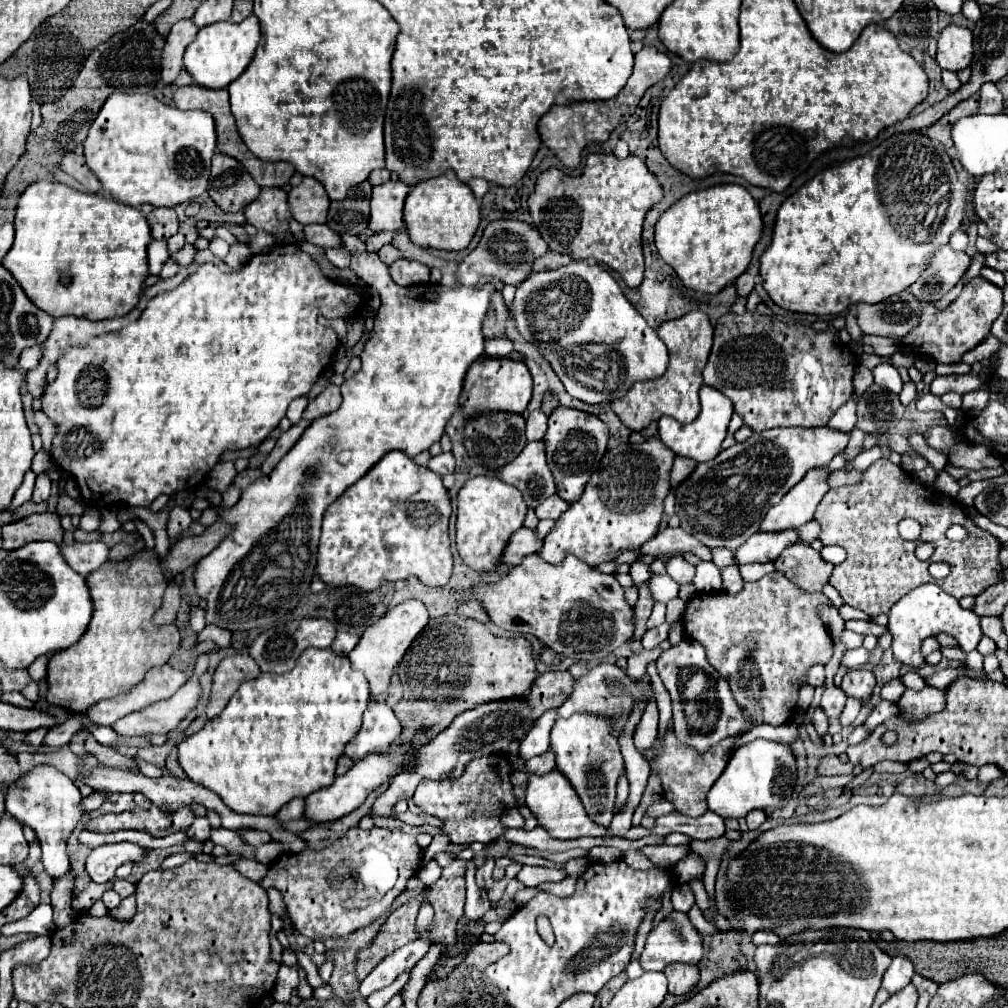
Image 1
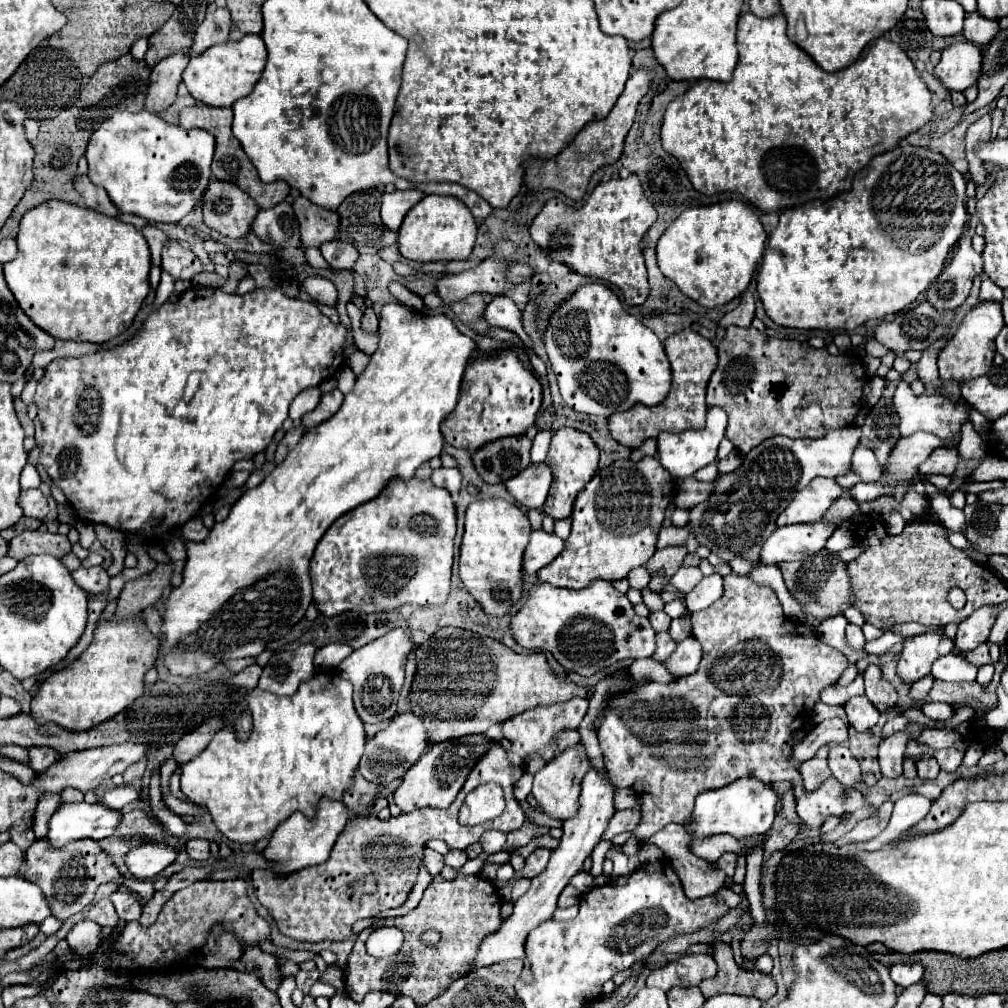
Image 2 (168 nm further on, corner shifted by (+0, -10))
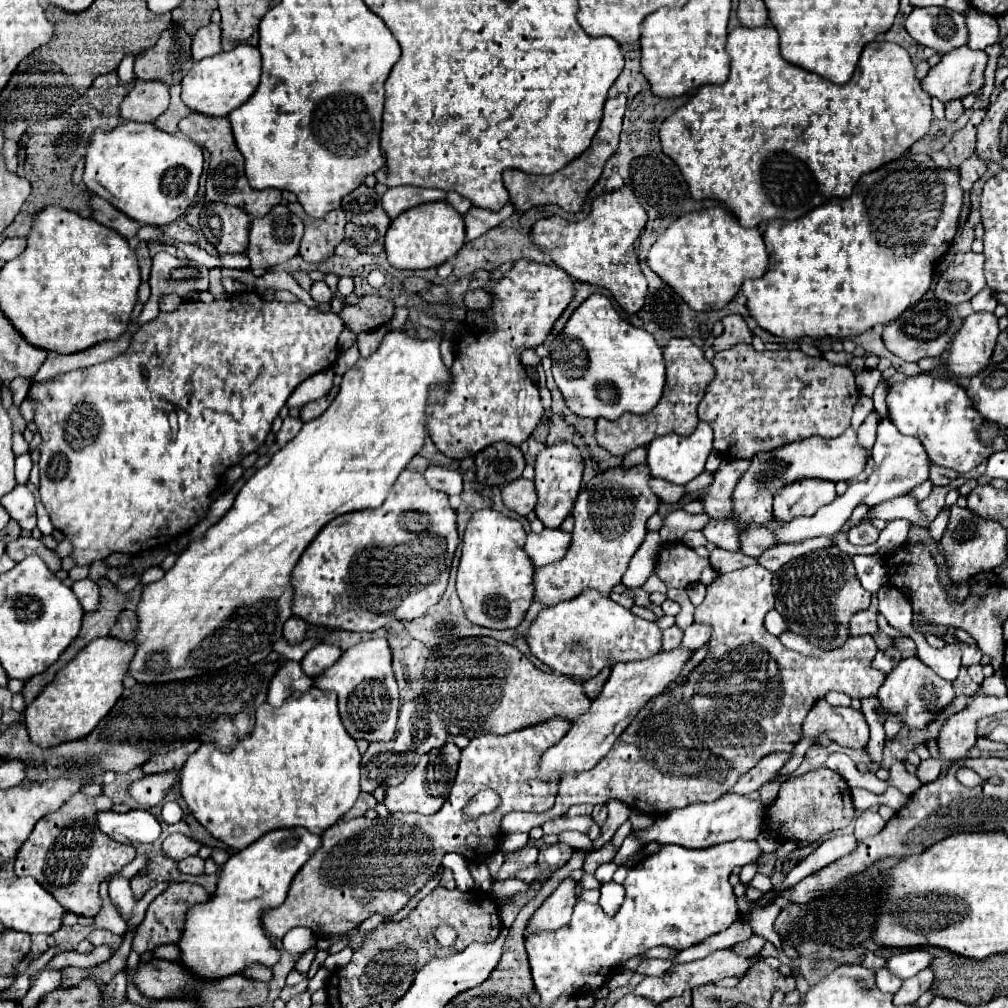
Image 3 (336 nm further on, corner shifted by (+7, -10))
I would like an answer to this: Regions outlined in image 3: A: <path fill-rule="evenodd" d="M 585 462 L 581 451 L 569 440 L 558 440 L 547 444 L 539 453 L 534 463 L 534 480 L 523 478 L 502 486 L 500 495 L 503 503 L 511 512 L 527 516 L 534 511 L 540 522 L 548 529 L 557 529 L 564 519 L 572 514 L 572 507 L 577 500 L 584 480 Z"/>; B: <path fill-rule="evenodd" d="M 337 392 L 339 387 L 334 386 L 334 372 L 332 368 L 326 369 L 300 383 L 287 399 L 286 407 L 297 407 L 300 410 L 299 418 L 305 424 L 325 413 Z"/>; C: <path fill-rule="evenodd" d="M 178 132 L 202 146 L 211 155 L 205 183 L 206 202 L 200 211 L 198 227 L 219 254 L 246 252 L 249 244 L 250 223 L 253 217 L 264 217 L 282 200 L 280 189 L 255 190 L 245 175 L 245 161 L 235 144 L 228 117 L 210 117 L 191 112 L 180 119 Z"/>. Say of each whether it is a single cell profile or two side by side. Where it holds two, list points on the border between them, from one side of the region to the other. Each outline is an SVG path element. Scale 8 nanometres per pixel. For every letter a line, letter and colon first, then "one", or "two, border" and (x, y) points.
A: two, border (534, 480), (533, 484), (537, 495), (537, 500), (533, 507), (534, 510)
B: two, border (333, 385), (324, 396), (307, 402), (299, 409)
C: two, border (207, 201), (212, 200), (235, 204), (252, 217)

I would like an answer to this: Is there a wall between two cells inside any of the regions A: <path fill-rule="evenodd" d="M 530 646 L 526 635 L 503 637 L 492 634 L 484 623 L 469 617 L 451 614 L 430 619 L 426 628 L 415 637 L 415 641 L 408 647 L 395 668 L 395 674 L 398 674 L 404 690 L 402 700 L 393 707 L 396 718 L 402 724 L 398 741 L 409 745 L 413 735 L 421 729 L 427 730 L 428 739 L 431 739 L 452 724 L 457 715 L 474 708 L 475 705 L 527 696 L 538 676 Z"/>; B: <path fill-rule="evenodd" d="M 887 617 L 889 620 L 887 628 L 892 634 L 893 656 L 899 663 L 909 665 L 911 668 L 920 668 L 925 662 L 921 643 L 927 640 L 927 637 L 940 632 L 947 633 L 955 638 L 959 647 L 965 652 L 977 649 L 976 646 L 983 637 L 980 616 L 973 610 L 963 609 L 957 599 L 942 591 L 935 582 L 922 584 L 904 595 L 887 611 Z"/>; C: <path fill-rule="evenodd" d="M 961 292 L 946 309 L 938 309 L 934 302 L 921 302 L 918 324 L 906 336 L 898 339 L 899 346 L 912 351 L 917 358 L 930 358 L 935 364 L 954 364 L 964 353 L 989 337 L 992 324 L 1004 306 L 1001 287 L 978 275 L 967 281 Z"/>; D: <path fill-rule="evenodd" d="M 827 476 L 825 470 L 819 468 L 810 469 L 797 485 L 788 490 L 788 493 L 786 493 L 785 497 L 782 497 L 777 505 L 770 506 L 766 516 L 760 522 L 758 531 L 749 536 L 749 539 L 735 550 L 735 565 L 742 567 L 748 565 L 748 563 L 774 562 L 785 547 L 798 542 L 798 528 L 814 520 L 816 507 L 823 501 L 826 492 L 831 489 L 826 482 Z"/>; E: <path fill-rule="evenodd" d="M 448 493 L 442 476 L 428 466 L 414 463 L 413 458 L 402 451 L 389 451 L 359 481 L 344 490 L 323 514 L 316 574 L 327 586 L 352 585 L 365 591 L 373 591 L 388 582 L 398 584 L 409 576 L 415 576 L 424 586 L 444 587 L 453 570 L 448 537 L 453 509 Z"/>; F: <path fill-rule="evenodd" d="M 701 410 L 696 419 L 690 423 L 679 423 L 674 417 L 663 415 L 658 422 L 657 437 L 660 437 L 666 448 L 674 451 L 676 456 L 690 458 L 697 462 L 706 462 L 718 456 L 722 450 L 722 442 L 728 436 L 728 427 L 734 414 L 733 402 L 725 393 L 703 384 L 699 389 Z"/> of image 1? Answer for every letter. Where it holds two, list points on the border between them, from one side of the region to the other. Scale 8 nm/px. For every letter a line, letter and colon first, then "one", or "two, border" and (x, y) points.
A: one
B: one
C: one
D: two, border (796, 530), (789, 528), (777, 532), (758, 531)
E: one
F: one

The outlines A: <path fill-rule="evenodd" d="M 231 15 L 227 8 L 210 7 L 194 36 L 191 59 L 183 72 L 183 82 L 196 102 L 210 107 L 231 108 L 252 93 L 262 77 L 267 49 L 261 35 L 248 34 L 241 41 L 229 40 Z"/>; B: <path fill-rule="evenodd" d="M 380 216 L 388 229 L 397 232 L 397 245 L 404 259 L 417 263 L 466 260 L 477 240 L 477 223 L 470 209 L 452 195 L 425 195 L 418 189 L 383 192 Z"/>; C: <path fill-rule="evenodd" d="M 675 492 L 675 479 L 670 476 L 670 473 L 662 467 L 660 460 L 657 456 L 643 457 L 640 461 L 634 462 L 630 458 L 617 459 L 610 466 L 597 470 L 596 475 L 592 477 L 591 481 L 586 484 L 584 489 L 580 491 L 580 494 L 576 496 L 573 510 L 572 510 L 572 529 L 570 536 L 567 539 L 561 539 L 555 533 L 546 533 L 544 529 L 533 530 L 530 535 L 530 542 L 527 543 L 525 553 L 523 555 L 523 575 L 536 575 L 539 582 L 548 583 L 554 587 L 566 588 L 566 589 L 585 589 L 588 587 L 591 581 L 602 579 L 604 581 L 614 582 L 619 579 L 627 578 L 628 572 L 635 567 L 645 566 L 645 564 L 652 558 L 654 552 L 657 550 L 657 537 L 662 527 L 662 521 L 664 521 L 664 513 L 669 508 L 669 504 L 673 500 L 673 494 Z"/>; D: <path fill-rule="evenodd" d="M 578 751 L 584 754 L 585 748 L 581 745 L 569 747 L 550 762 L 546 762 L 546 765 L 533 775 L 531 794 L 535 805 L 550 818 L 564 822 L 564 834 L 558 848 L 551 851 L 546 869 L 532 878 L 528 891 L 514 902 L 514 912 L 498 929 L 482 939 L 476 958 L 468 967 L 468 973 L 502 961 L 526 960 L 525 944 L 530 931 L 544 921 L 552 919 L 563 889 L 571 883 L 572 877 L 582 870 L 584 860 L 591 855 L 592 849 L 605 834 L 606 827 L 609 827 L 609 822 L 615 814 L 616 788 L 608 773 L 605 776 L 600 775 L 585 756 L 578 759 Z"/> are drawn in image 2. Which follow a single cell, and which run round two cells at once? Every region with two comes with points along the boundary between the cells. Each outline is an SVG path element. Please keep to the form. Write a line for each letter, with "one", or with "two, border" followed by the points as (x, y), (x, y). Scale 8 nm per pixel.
A: two, border (228, 40), (210, 46), (200, 54), (192, 55)
B: two, border (425, 196), (403, 217), (397, 232)
C: two, border (565, 540), (563, 549), (537, 574)
D: two, border (591, 766), (586, 770), (581, 779), (577, 811), (564, 822)

